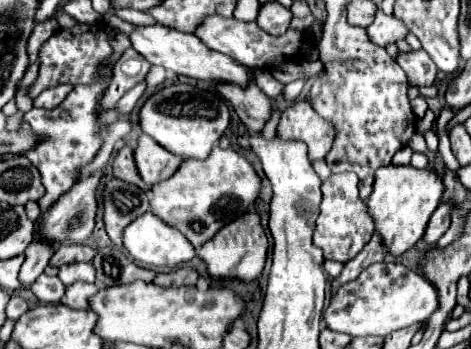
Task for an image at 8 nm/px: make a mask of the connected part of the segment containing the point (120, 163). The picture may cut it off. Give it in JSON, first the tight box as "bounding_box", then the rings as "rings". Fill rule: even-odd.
{"bounding_box":[112,145,150,191],"rings":[[[124,145],[124,147],[116,153],[116,157],[114,157],[114,161],[112,161],[112,173],[114,173],[114,177],[118,177],[118,179],[136,183],[136,185],[142,187],[144,191],[150,189],[150,187],[140,179],[140,175],[136,175],[136,165],[132,163],[132,147],[128,147],[128,145]]]}

